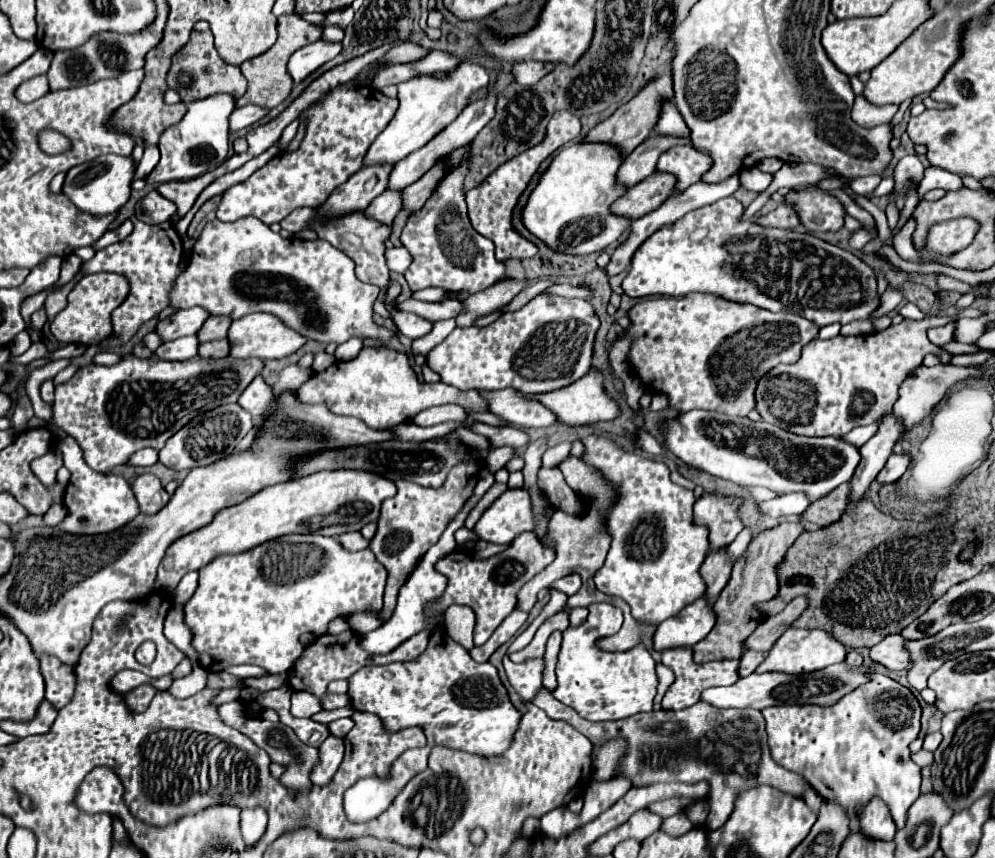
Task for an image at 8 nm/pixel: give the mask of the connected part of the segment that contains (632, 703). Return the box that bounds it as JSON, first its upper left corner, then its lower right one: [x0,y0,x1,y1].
[552,602,658,722]

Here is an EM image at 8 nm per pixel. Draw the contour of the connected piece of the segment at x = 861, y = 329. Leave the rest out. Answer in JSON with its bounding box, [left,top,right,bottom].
[840,319,874,336]

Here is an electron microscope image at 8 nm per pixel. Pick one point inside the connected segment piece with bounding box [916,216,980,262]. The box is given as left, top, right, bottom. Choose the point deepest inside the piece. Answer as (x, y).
(949, 236)

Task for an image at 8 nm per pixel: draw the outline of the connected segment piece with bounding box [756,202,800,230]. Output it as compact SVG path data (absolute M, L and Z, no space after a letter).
M782 202L776 210L772 210L770 214L762 216L762 218L756 218L758 224L762 226L772 226L772 228L794 228L800 224L798 220L798 212L794 212L794 206Z

